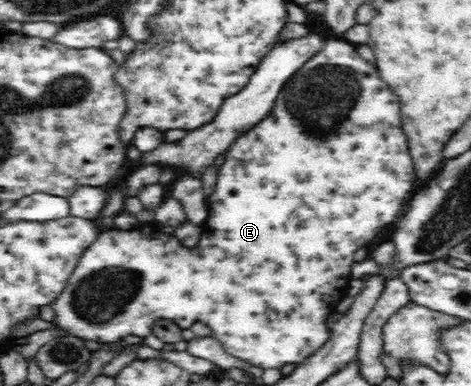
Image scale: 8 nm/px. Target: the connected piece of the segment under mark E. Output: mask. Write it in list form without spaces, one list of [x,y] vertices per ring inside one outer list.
[[[342,38],[338,40],[328,39],[322,50],[311,56],[290,78],[283,83],[282,90],[278,93],[274,104],[268,114],[246,130],[234,136],[228,150],[224,153],[224,162],[216,170],[216,186],[209,197],[209,215],[201,225],[202,238],[194,248],[182,246],[176,238],[170,238],[168,234],[150,232],[148,226],[140,230],[122,230],[112,228],[112,232],[102,232],[94,239],[94,242],[84,249],[82,256],[71,272],[66,287],[56,296],[56,300],[50,302],[56,317],[52,323],[54,336],[66,335],[84,342],[99,342],[104,345],[120,343],[129,336],[152,336],[152,328],[158,320],[172,320],[178,324],[178,328],[192,328],[196,322],[206,324],[220,344],[236,358],[256,366],[256,368],[274,368],[280,370],[288,364],[302,364],[306,358],[310,358],[316,350],[320,351],[326,343],[332,339],[333,324],[330,314],[334,312],[336,304],[342,300],[342,290],[348,286],[342,278],[350,278],[352,274],[352,262],[354,254],[360,248],[354,246],[368,246],[372,244],[382,230],[386,230],[390,224],[394,224],[396,216],[404,216],[408,204],[412,200],[412,194],[416,190],[414,170],[412,170],[412,158],[406,148],[406,136],[400,128],[400,104],[394,92],[386,82],[380,80],[342,80],[342,66],[356,66],[360,68],[360,58],[354,52],[354,44],[350,46],[348,41]]]

